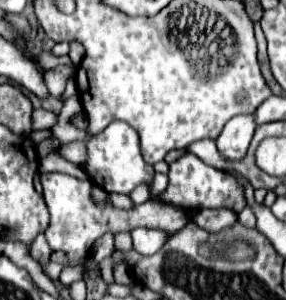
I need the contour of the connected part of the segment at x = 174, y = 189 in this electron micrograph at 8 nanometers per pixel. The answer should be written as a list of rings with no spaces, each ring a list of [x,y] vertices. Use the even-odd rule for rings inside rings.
[[[188,151],[170,165],[168,179],[170,179],[168,189],[162,195],[164,203],[170,203],[170,205],[176,205],[182,209],[228,207],[228,209],[234,209],[234,213],[240,213],[246,207],[244,187],[238,183],[238,179],[234,175],[202,163],[198,157],[190,155]]]

